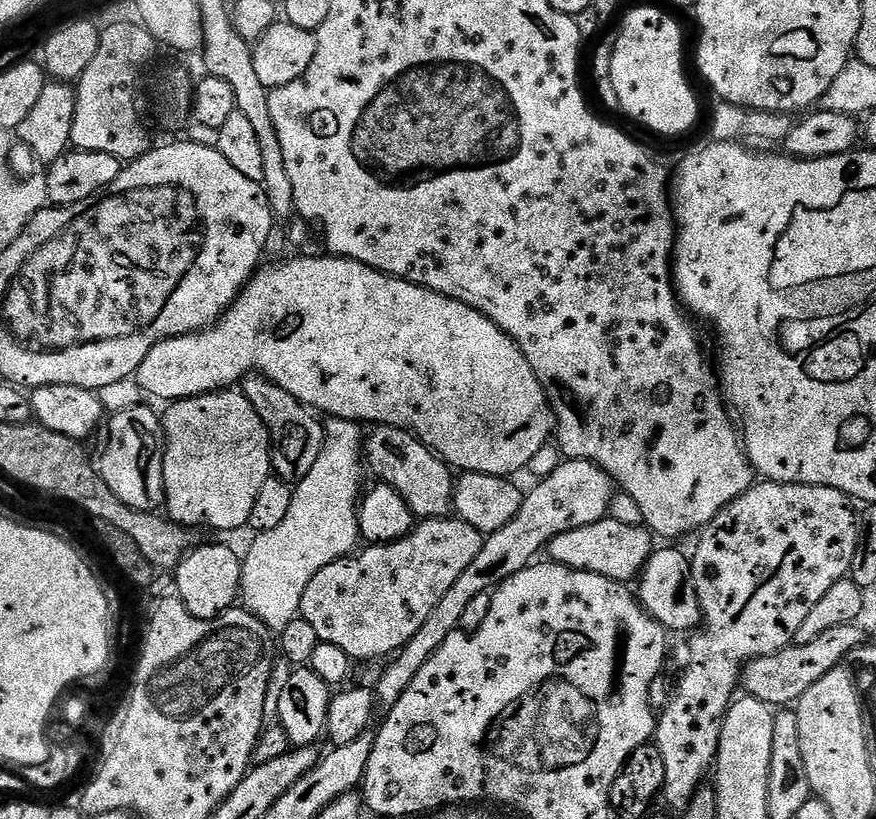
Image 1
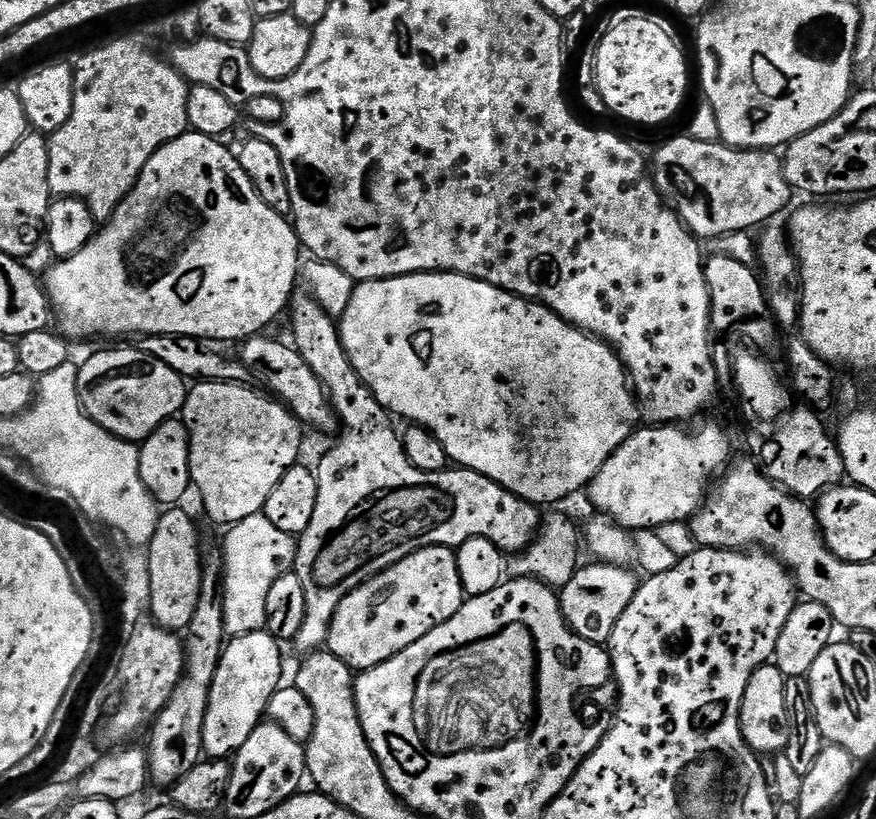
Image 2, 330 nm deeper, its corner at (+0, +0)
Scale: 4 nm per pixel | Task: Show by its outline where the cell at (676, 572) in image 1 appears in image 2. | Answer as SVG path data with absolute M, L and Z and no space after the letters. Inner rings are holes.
M591 562L585 568L573 571L567 577L568 585L559 589L560 609L564 621L576 635L592 644L607 645L612 639L612 631L622 618L626 606L634 602L634 594L642 583L641 577L636 577L630 569L616 562ZM573 575L573 576L572 576ZM572 576L572 577L571 577Z

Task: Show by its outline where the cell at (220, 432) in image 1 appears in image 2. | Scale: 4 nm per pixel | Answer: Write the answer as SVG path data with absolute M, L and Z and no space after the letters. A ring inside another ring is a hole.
M210 380L193 383L184 397L182 419L188 427L191 487L200 491L204 512L216 524L231 526L251 516L261 515L266 498L270 498L274 486L282 482L282 474L297 467L299 460L296 459L300 456L305 429L279 399L263 395L259 396L248 384Z

